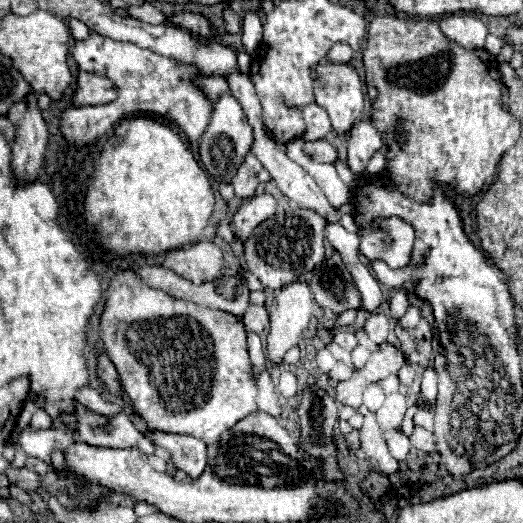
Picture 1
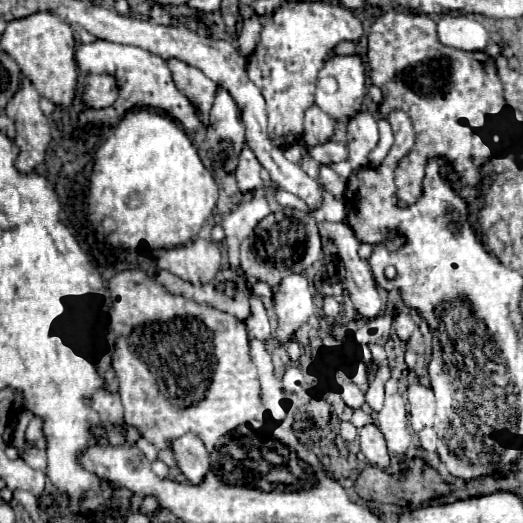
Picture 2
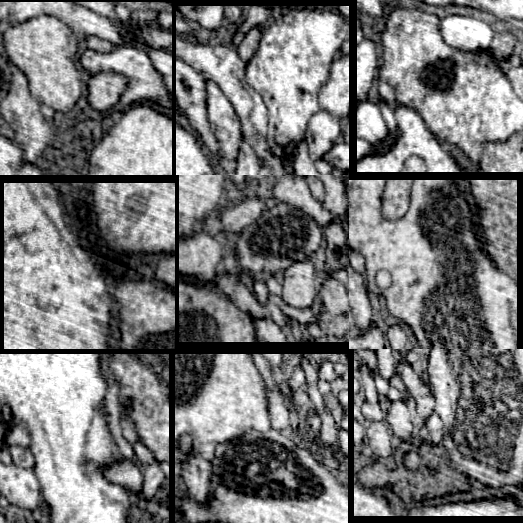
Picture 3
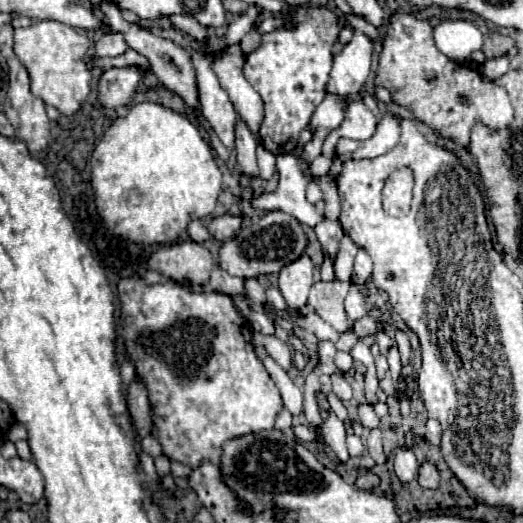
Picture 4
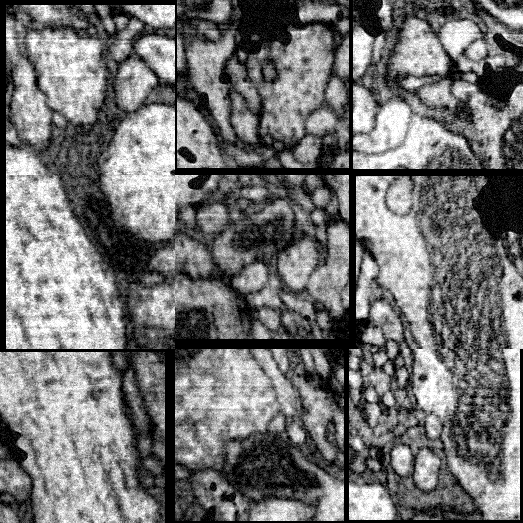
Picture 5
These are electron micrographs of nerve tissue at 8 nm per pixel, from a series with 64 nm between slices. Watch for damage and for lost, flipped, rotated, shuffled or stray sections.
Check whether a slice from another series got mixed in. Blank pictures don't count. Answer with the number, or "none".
none

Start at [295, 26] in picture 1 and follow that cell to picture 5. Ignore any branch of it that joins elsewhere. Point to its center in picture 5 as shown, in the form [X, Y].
[303, 56]

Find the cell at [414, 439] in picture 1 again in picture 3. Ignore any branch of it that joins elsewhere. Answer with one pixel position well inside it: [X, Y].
[435, 426]

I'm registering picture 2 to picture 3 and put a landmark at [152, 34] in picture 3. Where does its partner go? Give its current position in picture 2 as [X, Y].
[155, 33]

